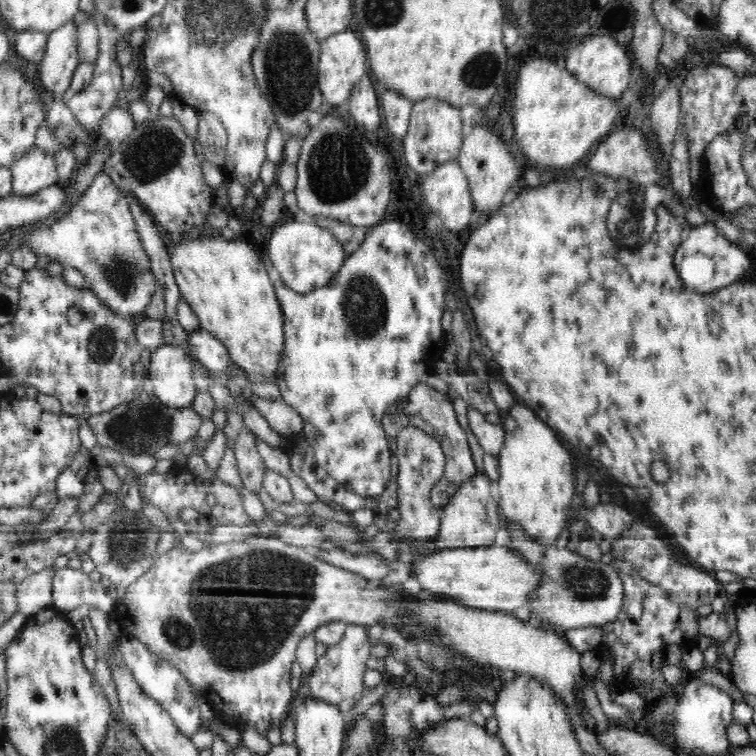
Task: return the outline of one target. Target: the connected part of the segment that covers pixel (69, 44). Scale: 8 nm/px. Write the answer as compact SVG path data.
M68 20L48 38L40 66L40 80L44 91L58 100L66 100L65 94L79 62L78 26L73 20Z

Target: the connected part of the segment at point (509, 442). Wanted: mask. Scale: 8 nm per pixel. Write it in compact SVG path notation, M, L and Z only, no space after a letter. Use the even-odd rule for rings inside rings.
M513 404L507 412L502 414L502 425L506 438L497 457L500 464L500 478L498 478L499 511L502 511L507 524L517 524L536 542L540 544L555 543L560 532L565 529L566 520L570 517L568 514L569 505L574 498L576 471L572 468L572 456L560 444L556 433L528 407Z

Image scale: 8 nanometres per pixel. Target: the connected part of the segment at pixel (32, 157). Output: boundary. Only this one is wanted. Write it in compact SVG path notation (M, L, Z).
M34 145L10 166L14 195L31 195L41 188L60 184L56 158Z

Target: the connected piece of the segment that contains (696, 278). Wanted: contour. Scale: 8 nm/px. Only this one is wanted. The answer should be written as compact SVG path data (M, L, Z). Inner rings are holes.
M704 223L700 226L692 226L690 236L678 245L675 252L674 266L682 279L682 284L686 289L697 293L709 293L720 290L732 283L740 281L742 274L748 272L750 268L750 258L746 256L746 252L750 252L743 244L737 244L727 240L720 229L716 228L712 223ZM694 256L706 256L714 262L714 276L710 280L702 280L704 272L694 272L692 264L694 264Z

